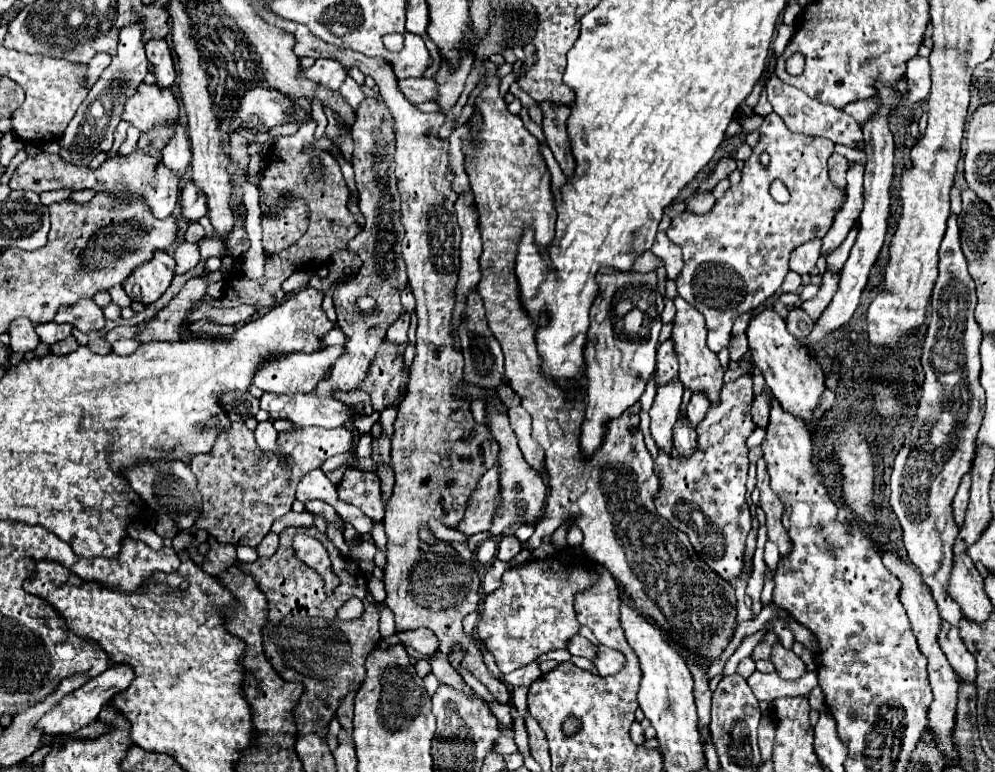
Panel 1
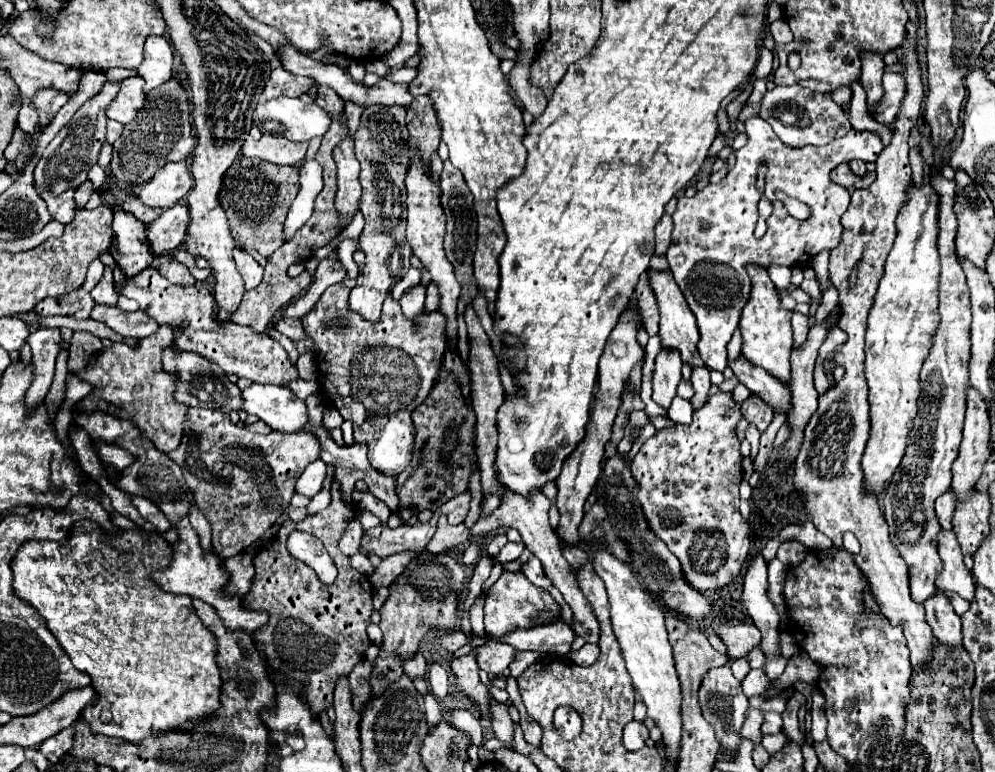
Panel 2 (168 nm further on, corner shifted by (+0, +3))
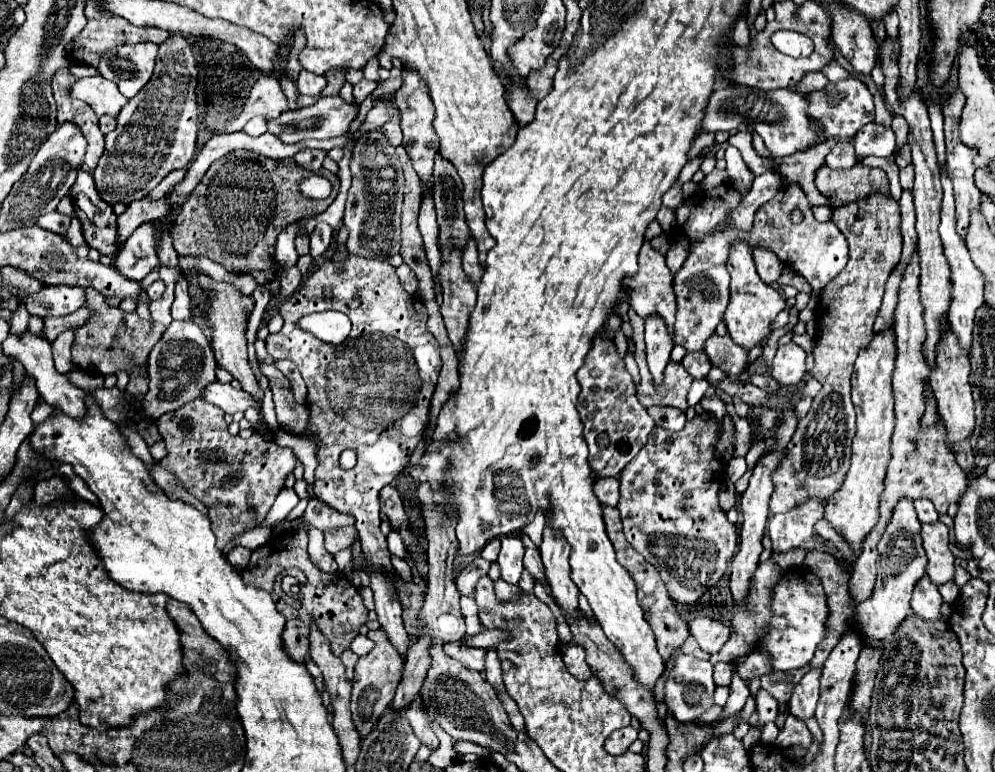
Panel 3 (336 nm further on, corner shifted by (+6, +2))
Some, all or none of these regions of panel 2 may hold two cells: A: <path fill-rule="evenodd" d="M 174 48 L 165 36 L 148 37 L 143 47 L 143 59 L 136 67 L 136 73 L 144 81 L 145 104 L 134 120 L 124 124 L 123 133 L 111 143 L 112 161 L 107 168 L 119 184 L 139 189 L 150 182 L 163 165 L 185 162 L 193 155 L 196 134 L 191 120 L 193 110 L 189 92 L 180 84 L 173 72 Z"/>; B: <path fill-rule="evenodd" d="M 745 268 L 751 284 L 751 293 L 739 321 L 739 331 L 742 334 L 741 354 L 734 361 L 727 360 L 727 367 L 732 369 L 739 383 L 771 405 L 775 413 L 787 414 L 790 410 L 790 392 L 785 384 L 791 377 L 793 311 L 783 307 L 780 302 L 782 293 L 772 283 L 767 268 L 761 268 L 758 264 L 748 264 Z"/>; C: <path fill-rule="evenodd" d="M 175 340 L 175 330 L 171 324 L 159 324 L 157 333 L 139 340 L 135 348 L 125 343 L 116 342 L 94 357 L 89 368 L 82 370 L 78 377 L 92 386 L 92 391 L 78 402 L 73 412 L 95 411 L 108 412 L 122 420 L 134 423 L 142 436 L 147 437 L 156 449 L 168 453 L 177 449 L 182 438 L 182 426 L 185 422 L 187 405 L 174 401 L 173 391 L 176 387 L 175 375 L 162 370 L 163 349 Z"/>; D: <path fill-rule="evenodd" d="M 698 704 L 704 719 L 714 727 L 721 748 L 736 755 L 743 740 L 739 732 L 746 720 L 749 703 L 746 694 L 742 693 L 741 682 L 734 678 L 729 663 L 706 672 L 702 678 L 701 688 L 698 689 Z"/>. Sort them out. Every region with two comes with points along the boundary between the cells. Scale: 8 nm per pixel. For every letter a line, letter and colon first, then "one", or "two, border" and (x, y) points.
A: two, border (173, 72), (168, 80), (145, 92)
B: two, border (741, 354), (763, 368), (784, 384)
C: one
D: one

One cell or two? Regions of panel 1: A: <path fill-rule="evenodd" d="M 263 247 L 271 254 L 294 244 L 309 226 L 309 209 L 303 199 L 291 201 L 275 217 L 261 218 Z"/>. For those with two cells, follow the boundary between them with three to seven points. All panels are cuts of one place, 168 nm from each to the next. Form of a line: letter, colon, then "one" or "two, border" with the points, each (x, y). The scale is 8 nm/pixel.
A: one

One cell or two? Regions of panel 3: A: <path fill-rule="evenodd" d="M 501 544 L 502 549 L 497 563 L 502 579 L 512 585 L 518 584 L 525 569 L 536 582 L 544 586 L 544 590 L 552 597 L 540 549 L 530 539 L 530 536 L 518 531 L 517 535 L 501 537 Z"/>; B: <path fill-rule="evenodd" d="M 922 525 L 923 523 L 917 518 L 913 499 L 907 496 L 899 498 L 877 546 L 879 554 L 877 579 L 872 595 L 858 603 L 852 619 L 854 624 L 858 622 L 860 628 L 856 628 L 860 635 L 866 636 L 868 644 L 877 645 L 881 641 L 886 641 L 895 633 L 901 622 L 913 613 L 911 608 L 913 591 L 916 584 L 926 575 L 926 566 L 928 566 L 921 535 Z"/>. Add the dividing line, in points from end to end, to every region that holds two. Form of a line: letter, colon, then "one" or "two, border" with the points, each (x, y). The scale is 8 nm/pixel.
A: two, border (516, 535), (519, 537), (524, 548), (522, 565), (525, 568)
B: one

